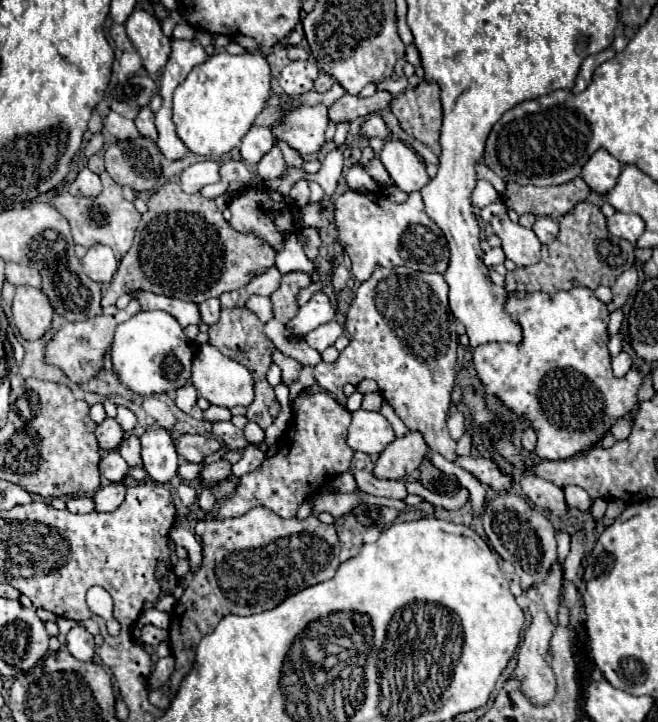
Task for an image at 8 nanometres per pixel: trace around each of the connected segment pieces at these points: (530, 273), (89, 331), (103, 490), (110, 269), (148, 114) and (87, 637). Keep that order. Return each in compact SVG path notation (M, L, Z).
M584 201L578 203L568 215L560 219L560 233L558 237L542 245L542 259L536 265L516 267L514 271L506 273L506 291L524 289L524 291L566 291L572 287L588 287L596 289L598 285L612 287L616 277L622 275L626 269L634 265L634 247L620 237L614 237L606 229L606 217L602 211Z
M132 297L132 301L128 303L126 309L120 309L118 313L114 315L96 315L92 319L86 319L82 323L66 323L62 325L52 337L50 337L50 343L48 343L48 349L46 349L46 361L60 367L66 377L74 383L86 383L90 381L102 367L102 357L104 357L104 351L106 347L112 343L112 335L116 331L116 327L124 321L128 321L132 315L136 315L140 311L140 303L136 297Z
M124 481L100 487L94 495L96 511L114 511L124 501L124 495L126 495L126 483Z
M96 245L96 247L90 247L88 253L84 255L82 267L84 267L84 273L92 281L110 283L114 273L116 273L116 269L118 269L118 261L116 261L116 257L114 257L110 247Z
M148 107L140 109L140 113L138 113L138 117L134 119L134 123L136 123L140 135L144 135L144 137L148 137L148 139L152 139L152 141L158 137L158 131L156 131L156 127L154 127L154 113L152 113Z
M76 625L68 631L68 643L66 643L68 651L80 659L80 661L92 661L94 657L94 637L82 627L82 625Z

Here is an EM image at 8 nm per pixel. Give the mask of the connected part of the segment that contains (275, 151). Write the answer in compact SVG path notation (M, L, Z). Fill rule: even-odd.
M278 145L272 147L272 151L268 151L260 161L258 161L258 177L264 179L264 181L272 181L272 179L278 179L286 169L286 163L284 163L284 157L282 157L282 151L278 149Z

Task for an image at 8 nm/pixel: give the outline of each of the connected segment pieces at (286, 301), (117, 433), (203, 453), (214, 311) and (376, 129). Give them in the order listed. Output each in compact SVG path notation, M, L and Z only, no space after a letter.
M292 271L283 275L280 287L270 296L276 319L286 324L296 315L298 289L306 287L308 283L310 283L310 275L304 271Z
M106 417L98 427L96 427L96 439L98 439L98 445L106 451L110 449L116 449L120 445L120 441L124 439L124 431L122 427L116 423L116 419L110 419Z
M182 435L176 437L176 451L186 459L186 461L202 461L204 457L212 455L218 451L222 443L214 437L204 437L204 435Z
M216 297L206 299L206 301L200 305L200 315L202 315L202 321L204 321L204 323L214 325L214 323L220 319L220 301L218 301Z
M370 115L370 117L360 125L360 133L358 133L358 137L364 139L364 141L368 141L368 139L372 139L372 137L388 139L388 135L390 135L390 131L388 131L388 127L386 127L386 123L382 121L380 115Z

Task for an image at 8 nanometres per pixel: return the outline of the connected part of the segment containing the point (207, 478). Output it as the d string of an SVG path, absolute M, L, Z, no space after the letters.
M220 459L216 463L210 463L204 471L202 471L202 481L204 483L218 483L222 479L226 479L230 475L230 463L226 459Z

